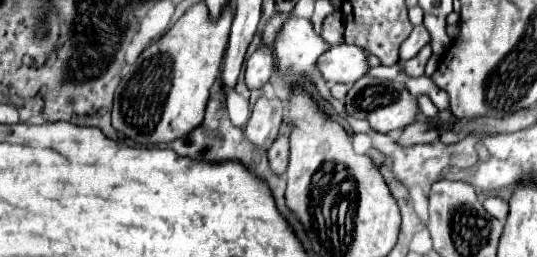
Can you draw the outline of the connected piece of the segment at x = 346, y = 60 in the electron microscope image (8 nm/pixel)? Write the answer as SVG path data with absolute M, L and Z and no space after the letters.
M341 42L319 56L317 70L321 72L321 76L327 84L355 82L361 76L365 76L367 68L369 68L367 56L369 56L367 50Z

